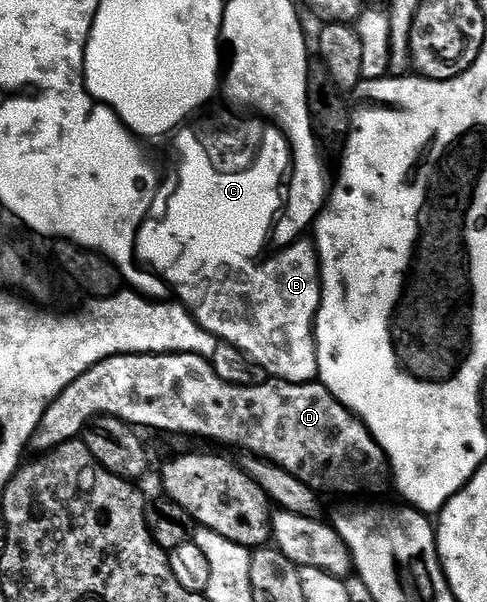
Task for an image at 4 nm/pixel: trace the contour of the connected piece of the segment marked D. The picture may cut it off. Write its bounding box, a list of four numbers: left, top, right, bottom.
[29,355,392,495]

